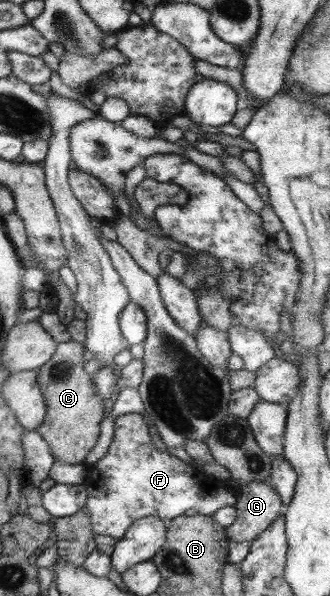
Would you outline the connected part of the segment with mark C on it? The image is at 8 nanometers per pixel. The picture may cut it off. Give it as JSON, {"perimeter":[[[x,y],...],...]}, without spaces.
{"perimeter":[[[72,339],[56,343],[54,354],[35,371],[36,385],[44,398],[46,416],[35,431],[48,445],[52,457],[60,463],[83,463],[101,431],[103,402],[96,394],[92,378],[82,369],[84,347]]]}

